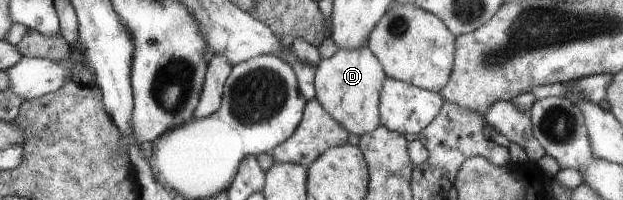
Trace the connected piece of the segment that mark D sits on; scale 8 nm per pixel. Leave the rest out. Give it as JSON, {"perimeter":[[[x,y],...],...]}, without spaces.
{"perimeter":[[[363,45],[360,48],[341,48],[316,65],[314,86],[316,97],[335,119],[349,132],[359,136],[373,132],[380,125],[382,85],[387,79],[385,67],[378,57]]]}

